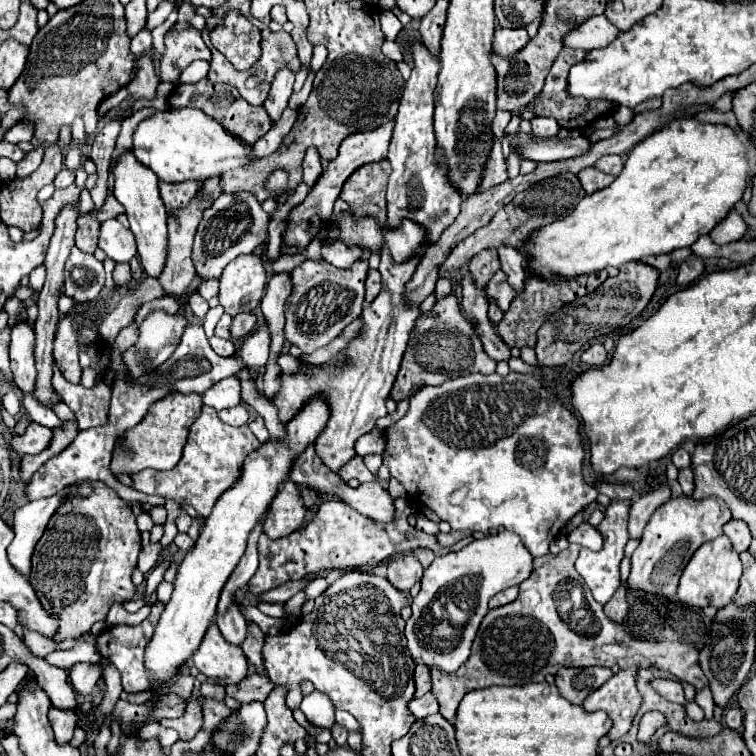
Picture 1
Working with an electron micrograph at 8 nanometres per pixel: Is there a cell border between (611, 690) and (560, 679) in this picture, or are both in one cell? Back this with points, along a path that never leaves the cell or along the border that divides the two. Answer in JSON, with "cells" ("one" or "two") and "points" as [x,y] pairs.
{"cells":"two","points":[[582,705],[589,694],[601,688],[614,675]]}

